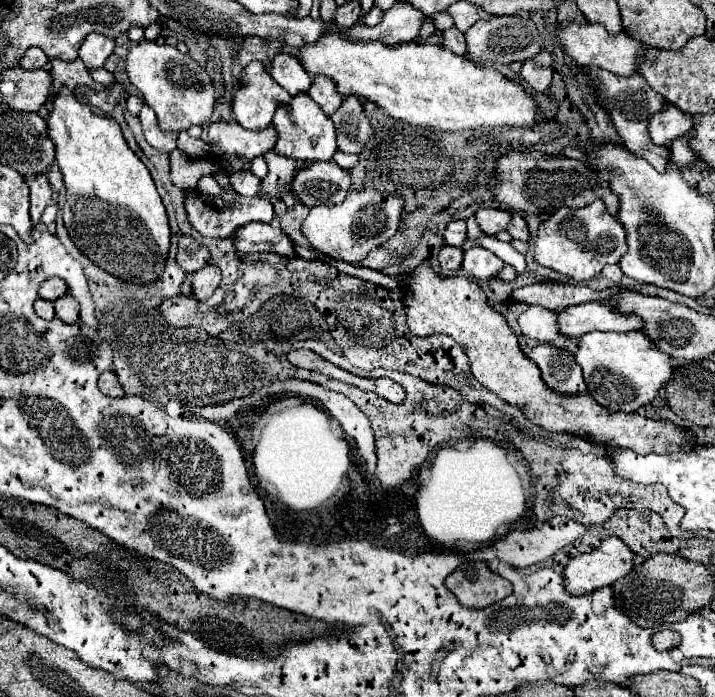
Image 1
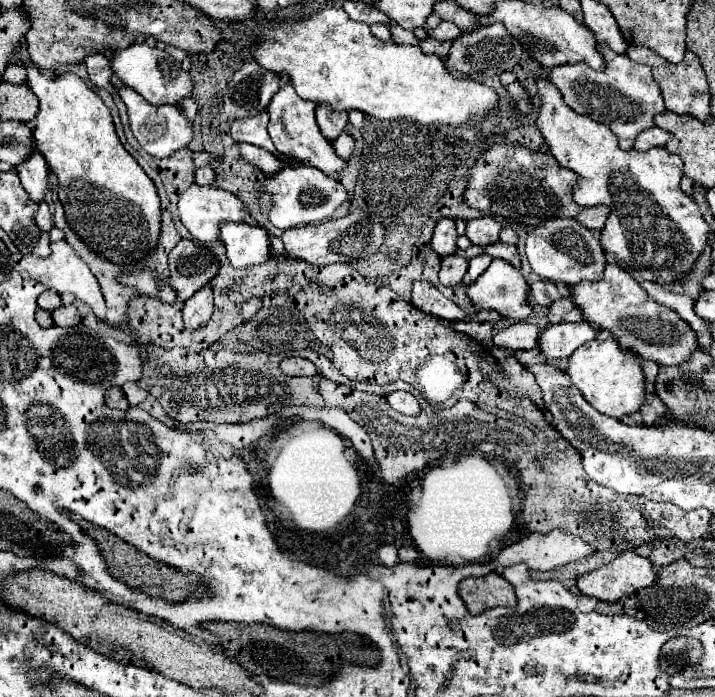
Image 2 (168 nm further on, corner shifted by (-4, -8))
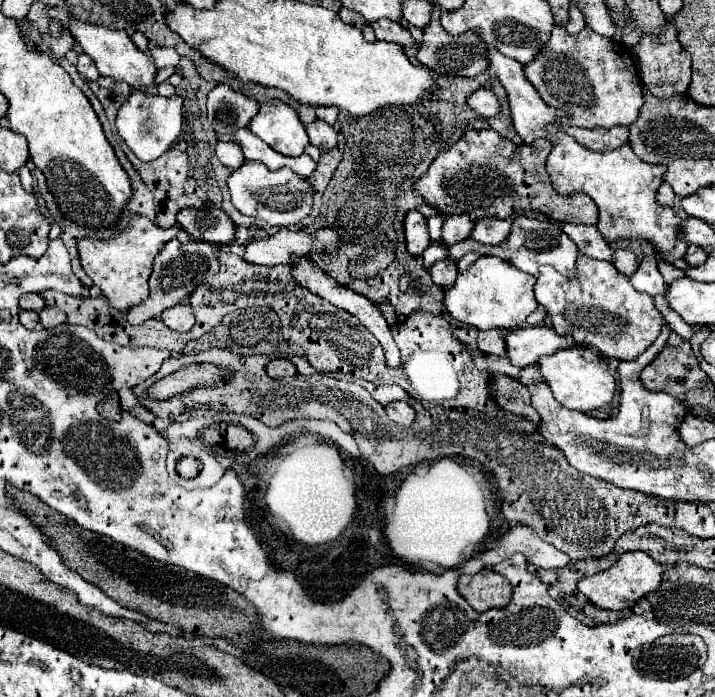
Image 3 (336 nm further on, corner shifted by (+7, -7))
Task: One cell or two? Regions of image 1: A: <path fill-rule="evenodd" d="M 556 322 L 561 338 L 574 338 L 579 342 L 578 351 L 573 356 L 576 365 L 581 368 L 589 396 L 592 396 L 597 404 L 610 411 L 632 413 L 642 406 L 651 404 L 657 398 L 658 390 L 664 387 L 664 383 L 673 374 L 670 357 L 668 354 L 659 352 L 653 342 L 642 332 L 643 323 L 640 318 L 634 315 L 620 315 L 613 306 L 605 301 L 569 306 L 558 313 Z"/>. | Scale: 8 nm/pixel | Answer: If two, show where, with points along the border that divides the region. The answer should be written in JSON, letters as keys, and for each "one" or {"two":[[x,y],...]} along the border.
{"A":{"two":[[640,329],[625,332],[613,330],[588,331],[577,339]]}}

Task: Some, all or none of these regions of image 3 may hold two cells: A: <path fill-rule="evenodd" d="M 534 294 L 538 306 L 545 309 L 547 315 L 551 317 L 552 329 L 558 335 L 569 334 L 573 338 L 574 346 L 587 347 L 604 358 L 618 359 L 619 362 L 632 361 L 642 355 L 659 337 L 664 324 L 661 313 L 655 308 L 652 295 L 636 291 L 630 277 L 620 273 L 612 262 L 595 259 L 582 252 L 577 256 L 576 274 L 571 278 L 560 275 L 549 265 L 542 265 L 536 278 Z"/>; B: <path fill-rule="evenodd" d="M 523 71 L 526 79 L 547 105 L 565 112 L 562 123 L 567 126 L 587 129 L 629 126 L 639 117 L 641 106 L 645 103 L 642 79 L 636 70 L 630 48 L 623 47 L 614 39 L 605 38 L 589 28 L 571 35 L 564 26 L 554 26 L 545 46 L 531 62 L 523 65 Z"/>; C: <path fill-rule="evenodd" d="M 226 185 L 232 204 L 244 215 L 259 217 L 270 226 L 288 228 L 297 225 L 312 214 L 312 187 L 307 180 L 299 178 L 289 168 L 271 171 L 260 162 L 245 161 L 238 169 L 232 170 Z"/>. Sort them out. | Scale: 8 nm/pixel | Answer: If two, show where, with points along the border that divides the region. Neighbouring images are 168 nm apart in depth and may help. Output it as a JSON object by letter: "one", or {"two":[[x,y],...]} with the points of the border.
{"A":"one","B":"one","C":"one"}

